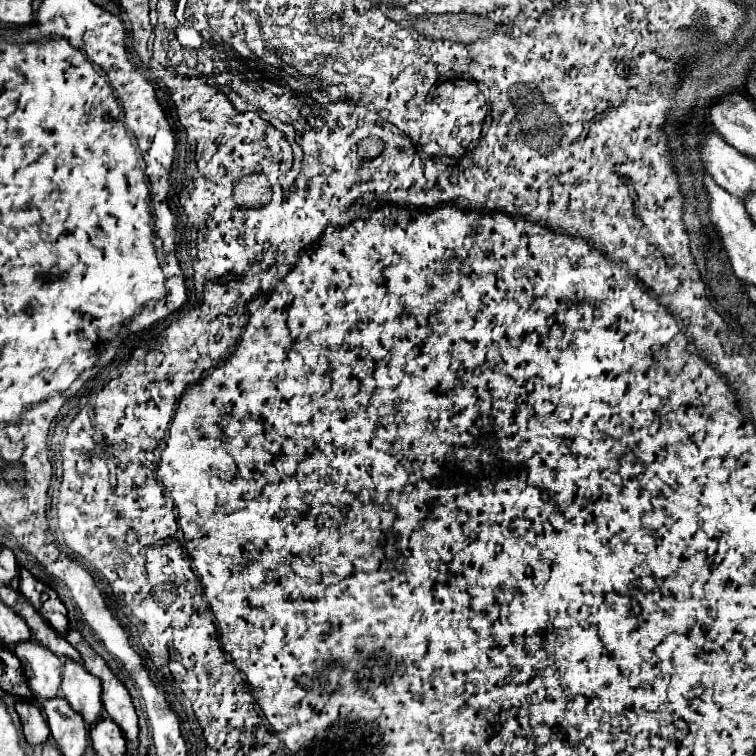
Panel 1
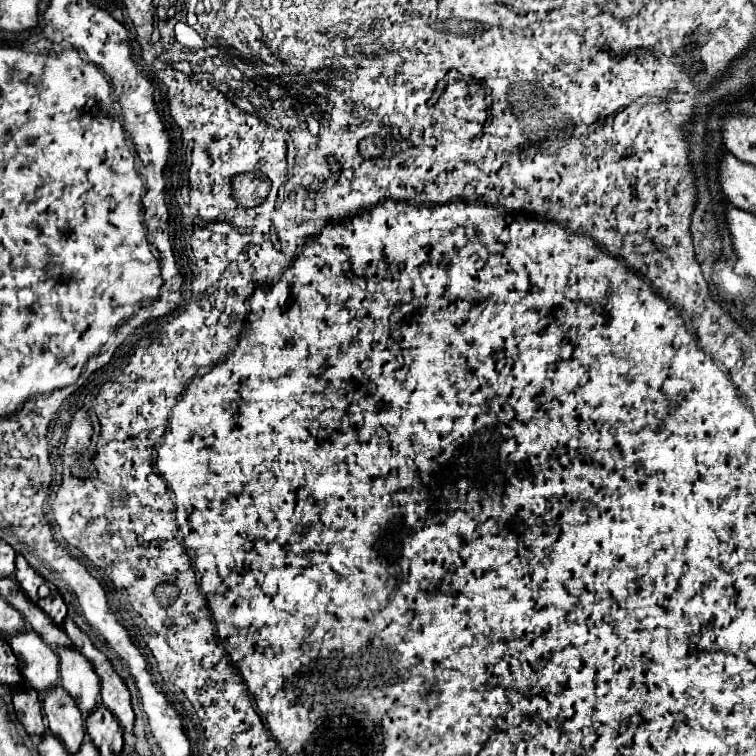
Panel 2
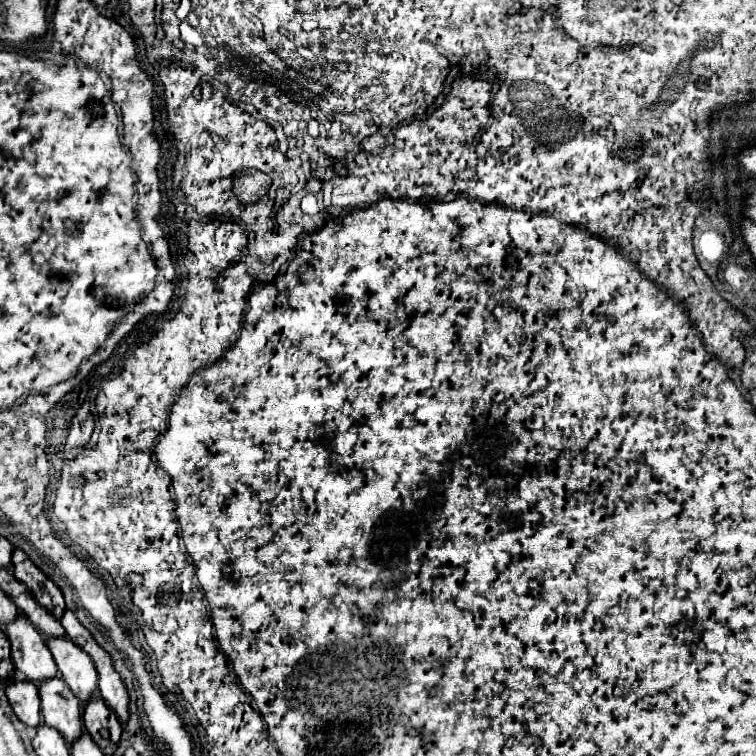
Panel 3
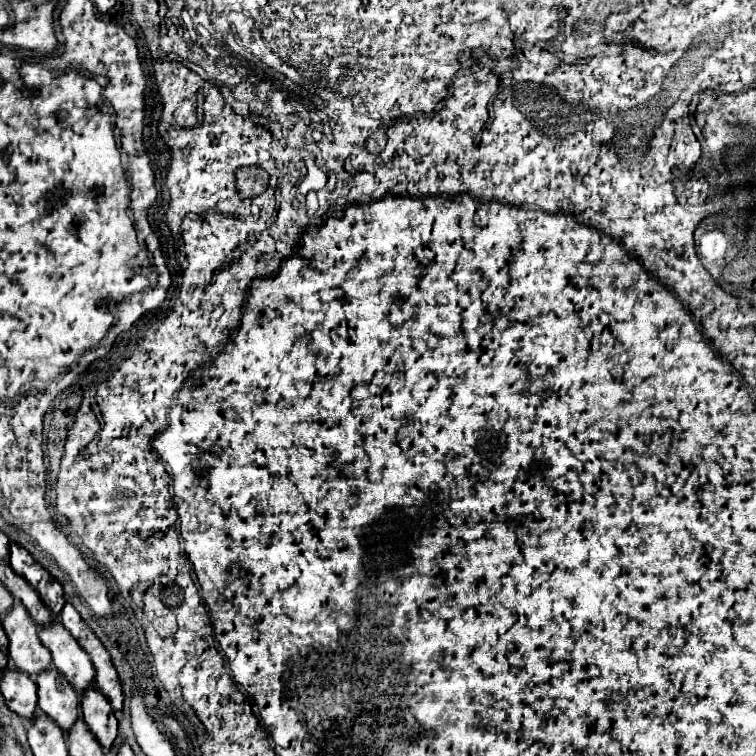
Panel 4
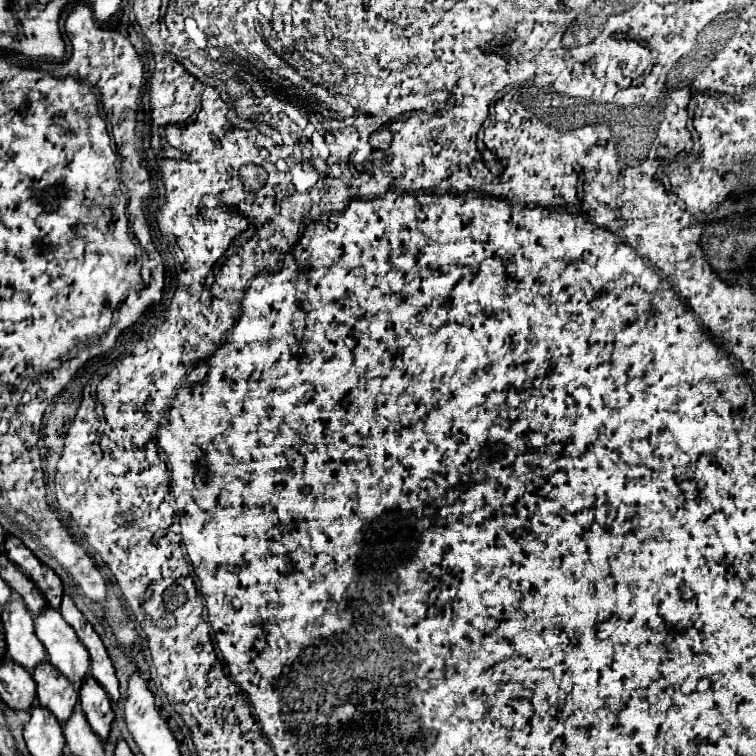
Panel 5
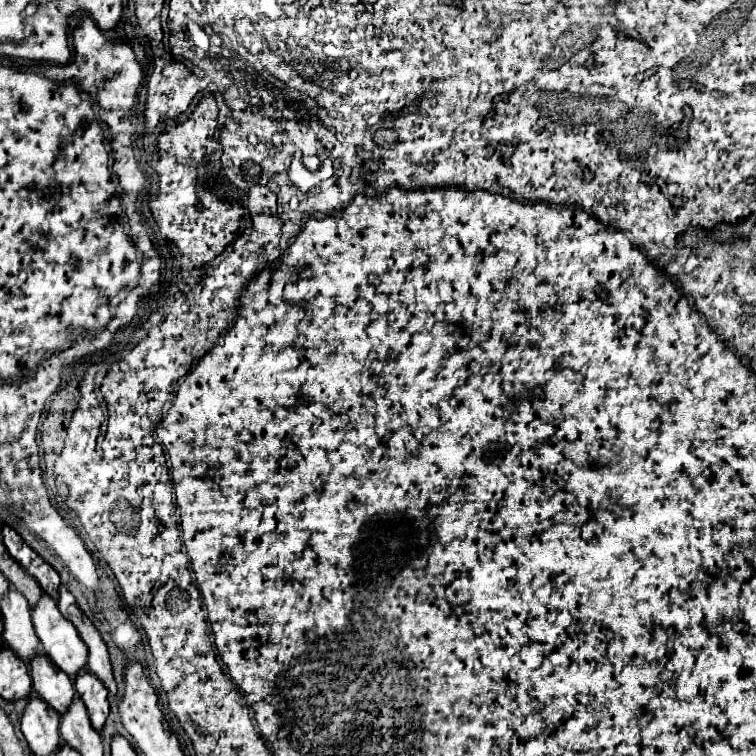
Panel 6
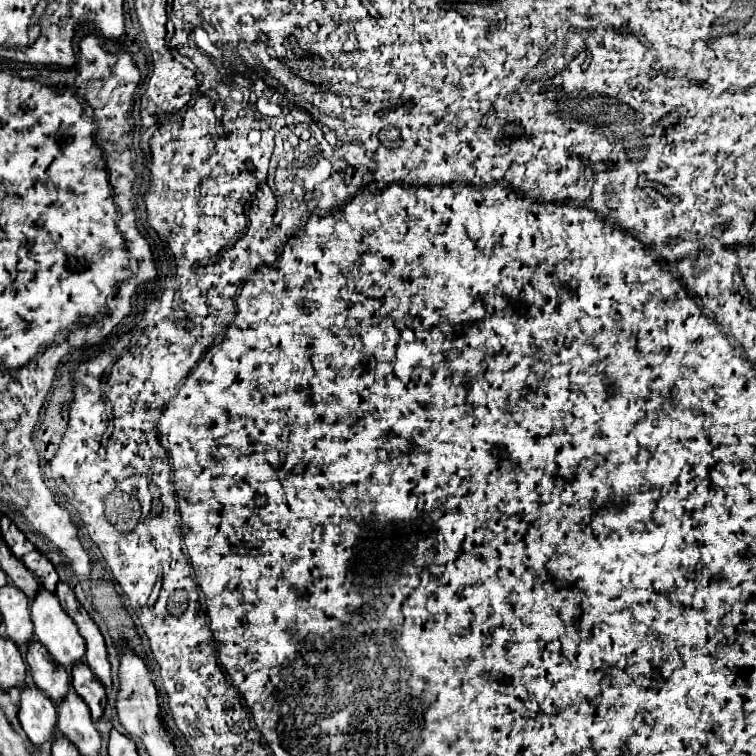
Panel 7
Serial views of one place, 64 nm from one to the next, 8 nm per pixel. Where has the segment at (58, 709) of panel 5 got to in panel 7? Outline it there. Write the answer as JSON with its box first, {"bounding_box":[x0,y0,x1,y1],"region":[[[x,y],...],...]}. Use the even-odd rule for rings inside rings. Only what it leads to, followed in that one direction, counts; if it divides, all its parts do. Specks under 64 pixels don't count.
{"bounding_box":[26,642,70,706],"region":[[[32,642],[28,646],[26,658],[36,688],[40,688],[58,706],[70,690],[70,676],[66,668],[56,664],[52,656],[48,656],[48,650],[38,642]]]}

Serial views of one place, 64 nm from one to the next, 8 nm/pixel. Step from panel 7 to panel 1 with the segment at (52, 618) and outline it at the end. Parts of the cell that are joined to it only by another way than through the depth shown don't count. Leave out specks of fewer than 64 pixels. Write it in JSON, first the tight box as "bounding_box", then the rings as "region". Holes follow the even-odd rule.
{"bounding_box":[60,660,104,728],"region":[[[72,660],[64,662],[60,690],[68,704],[76,708],[76,712],[84,718],[88,728],[104,718],[102,684],[96,676],[88,674],[82,664],[76,664]]]}

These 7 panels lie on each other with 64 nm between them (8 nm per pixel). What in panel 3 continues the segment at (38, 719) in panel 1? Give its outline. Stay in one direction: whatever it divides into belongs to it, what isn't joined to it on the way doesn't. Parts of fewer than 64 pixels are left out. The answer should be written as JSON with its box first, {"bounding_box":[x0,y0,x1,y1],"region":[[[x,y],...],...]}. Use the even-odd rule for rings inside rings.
{"bounding_box":[6,678,40,728],"region":[[[14,678],[8,680],[6,696],[18,720],[22,720],[28,728],[40,726],[40,696],[38,688],[32,682],[20,682]]]}

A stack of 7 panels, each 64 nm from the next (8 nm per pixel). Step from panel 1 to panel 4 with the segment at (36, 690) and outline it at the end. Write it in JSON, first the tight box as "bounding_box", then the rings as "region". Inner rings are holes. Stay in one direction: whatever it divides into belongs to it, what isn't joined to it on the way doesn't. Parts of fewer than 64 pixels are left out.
{"bounding_box":[2,604,52,678],"region":[[[14,604],[12,612],[2,618],[2,626],[10,642],[8,652],[14,660],[16,670],[26,672],[32,678],[50,670],[52,656],[48,648],[44,648],[44,644],[40,642],[38,628],[22,604]]]}

